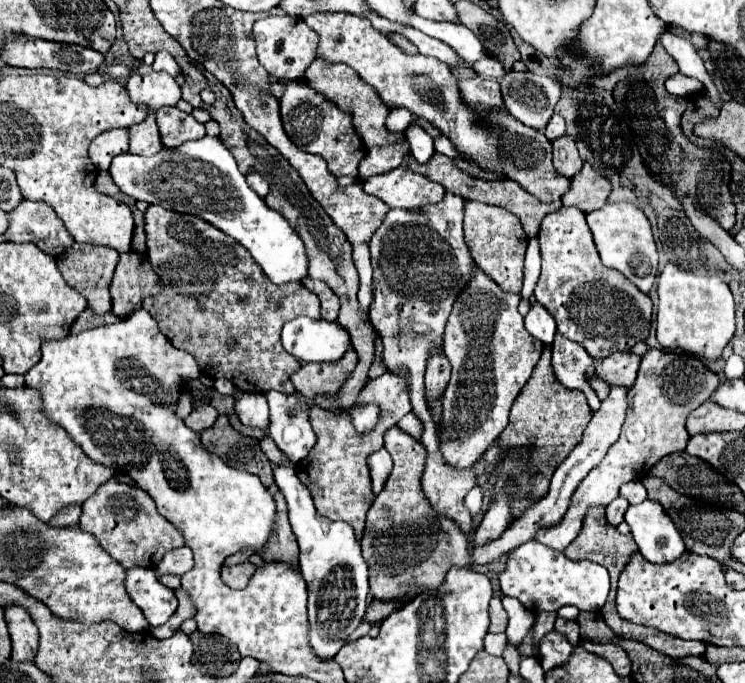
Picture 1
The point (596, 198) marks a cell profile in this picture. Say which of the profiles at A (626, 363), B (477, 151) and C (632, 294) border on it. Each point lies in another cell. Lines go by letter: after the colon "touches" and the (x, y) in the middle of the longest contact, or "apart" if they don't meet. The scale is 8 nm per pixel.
A: apart
B: touches (567, 190)
C: touches (576, 208)

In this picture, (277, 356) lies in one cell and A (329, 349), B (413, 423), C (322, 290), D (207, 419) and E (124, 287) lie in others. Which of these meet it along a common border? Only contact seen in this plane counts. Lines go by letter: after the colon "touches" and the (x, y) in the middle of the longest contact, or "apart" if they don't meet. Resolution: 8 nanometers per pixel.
A: touches (281, 330)
B: apart
C: touches (314, 294)
D: apart
E: touches (158, 278)

